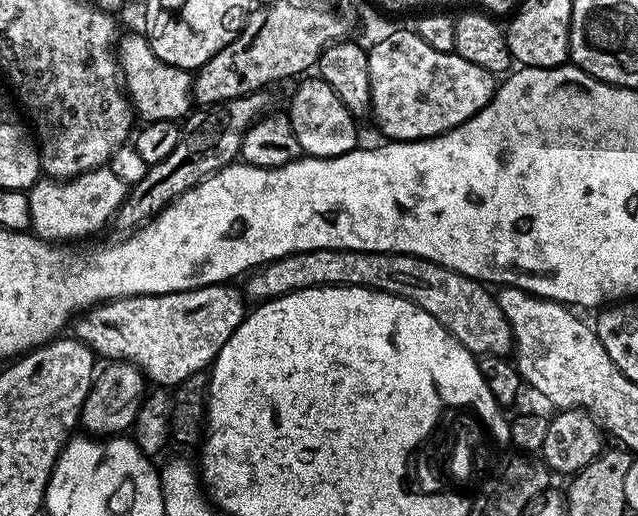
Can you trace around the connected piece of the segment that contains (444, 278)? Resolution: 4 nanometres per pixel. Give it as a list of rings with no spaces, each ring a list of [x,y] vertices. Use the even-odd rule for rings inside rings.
[[[322,248],[270,260],[254,269],[246,280],[245,296],[251,302],[271,300],[306,288],[373,288],[376,292],[405,298],[433,314],[433,318],[437,318],[437,322],[441,322],[441,326],[445,326],[445,330],[449,330],[449,334],[453,334],[453,338],[457,338],[457,342],[477,358],[507,356],[513,348],[511,327],[488,285],[420,256],[404,252],[350,252]]]

